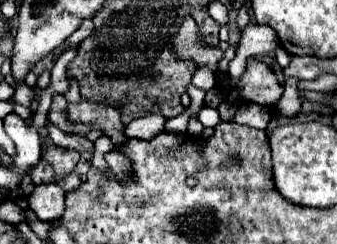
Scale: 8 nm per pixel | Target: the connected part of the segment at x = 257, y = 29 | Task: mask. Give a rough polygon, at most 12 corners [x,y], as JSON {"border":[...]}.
{"border":[[268,25],[244,27],[236,57],[228,67],[232,79],[242,76],[252,55],[278,47]]}

